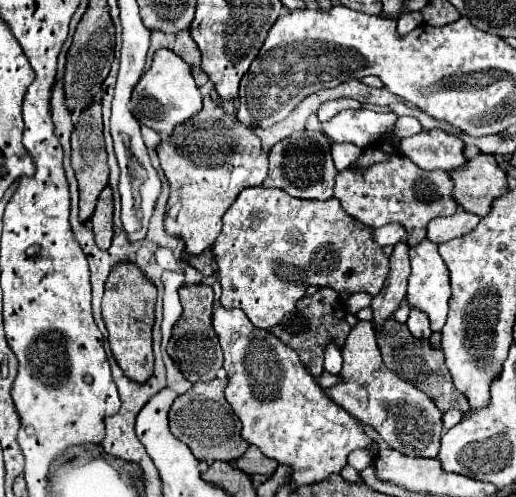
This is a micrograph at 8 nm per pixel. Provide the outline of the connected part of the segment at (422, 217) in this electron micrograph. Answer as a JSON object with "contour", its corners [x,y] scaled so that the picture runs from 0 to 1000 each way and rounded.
{"contour":[[[762,312],[750,324],[727,328],[715,340],[669,340],[657,344],[649,356],[649,376],[645,376],[645,396],[661,408],[661,416],[692,445],[715,453],[715,457],[742,457],[750,449],[777,449],[793,465],[793,493],[808,493],[816,481],[824,481],[828,469],[828,449],[843,441],[847,433],[878,433],[886,429],[886,408],[874,400],[874,356],[866,344],[820,344],[812,340],[797,320],[785,320],[785,312]]]}

